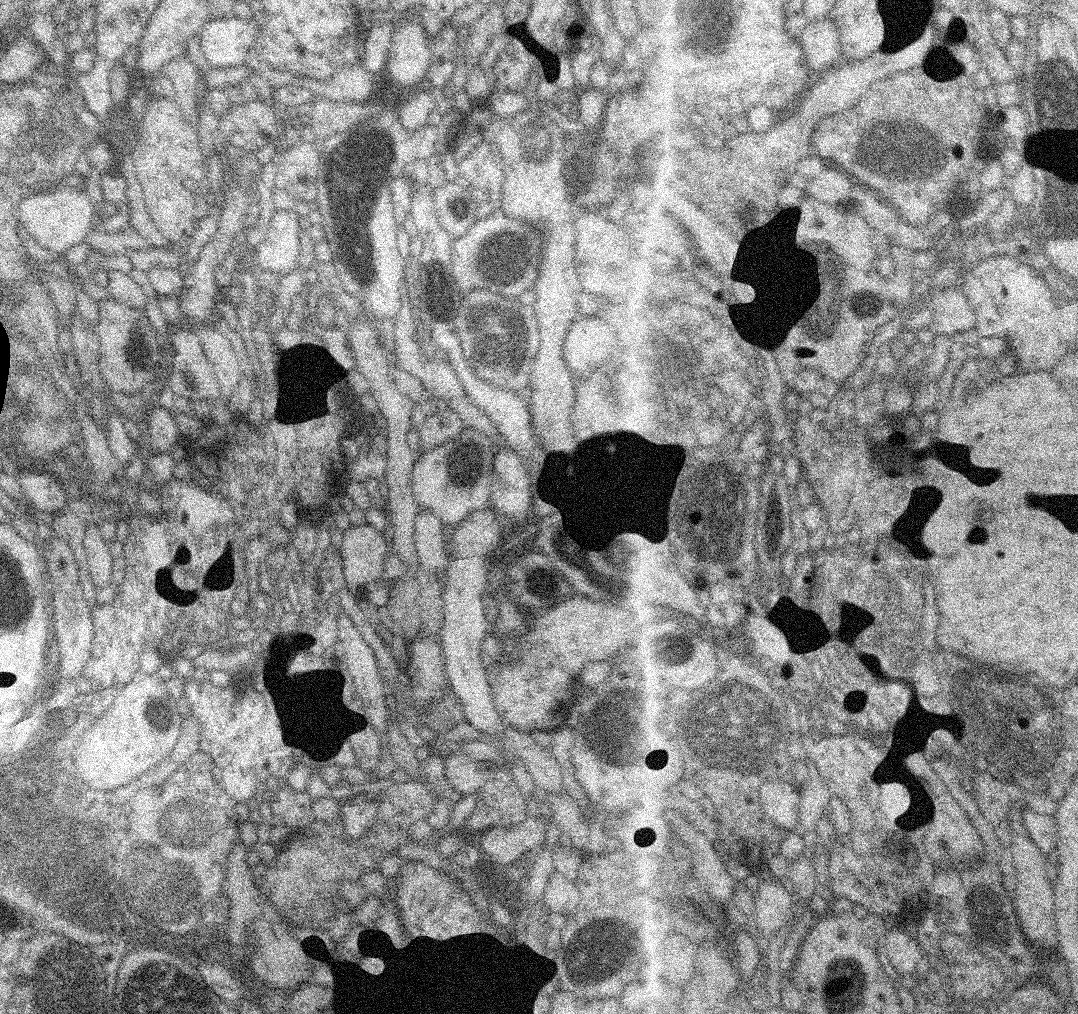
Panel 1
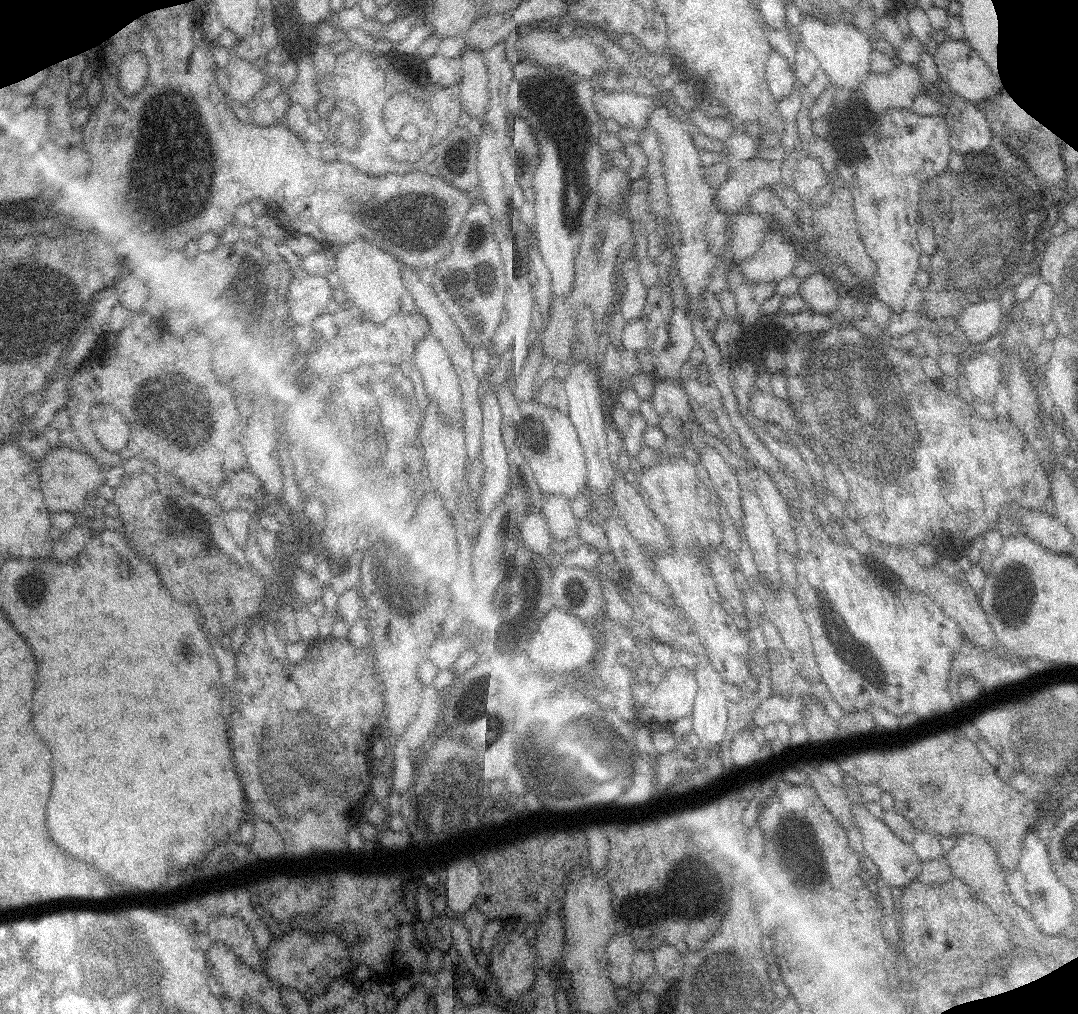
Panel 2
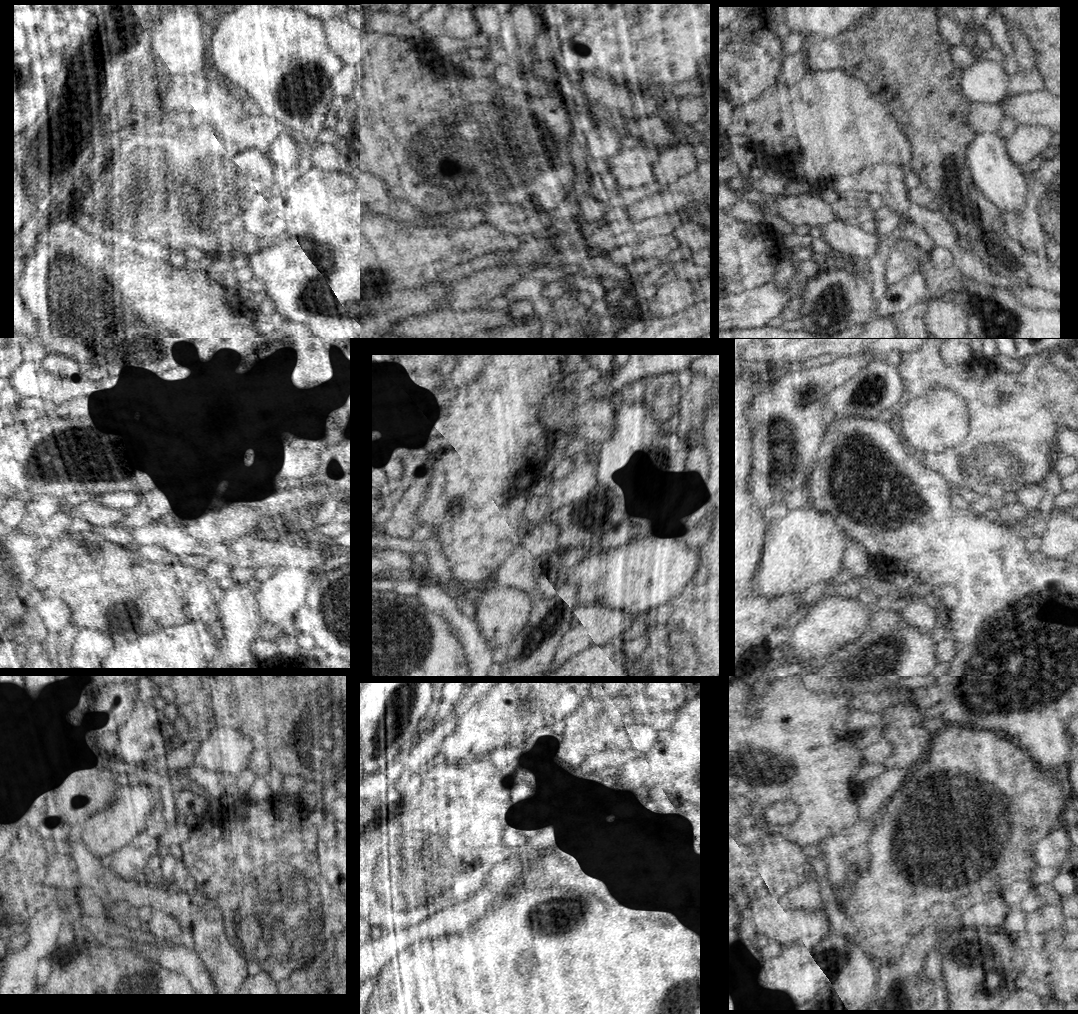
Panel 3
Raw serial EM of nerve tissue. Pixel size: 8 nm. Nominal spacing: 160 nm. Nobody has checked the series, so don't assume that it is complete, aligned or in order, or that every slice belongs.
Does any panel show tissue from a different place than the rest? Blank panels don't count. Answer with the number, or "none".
none

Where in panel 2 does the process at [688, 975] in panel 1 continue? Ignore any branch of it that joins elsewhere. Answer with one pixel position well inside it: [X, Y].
[621, 951]

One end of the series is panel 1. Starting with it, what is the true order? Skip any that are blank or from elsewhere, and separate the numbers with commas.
1, 2, 3

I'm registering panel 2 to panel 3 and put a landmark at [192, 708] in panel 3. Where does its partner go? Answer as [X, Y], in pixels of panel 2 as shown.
[509, 900]

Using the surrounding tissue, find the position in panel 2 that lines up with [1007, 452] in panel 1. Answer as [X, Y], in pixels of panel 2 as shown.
[114, 645]

